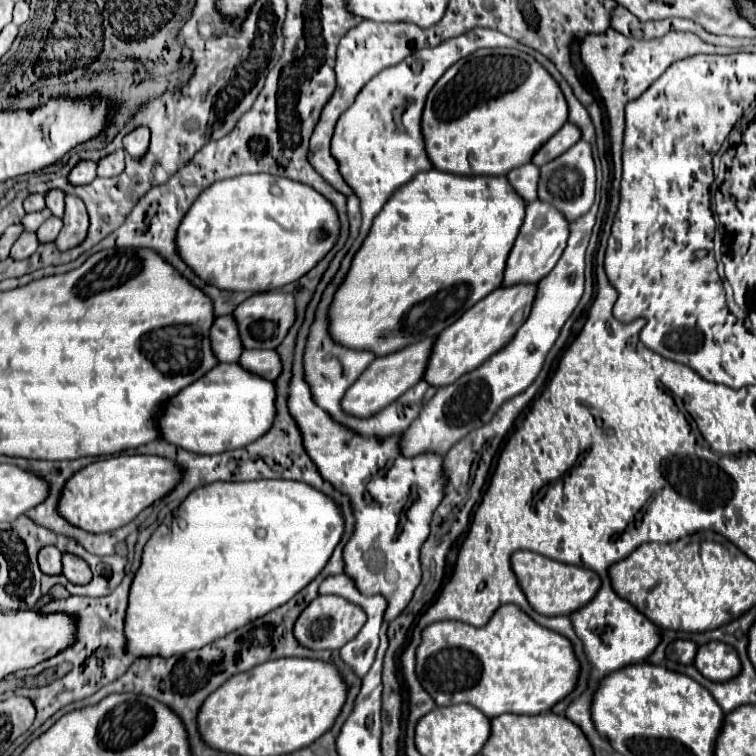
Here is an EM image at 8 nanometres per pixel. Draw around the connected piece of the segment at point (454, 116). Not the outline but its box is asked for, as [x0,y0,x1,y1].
[421,49,567,175]

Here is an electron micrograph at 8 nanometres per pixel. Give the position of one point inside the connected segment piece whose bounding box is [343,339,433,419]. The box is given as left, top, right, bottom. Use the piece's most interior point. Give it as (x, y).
(387, 378)

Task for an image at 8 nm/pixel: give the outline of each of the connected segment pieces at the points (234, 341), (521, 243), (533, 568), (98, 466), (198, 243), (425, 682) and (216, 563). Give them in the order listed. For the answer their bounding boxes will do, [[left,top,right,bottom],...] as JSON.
[[209,315,243,363],[503,199,569,287],[511,551,601,615],[57,455,181,533],[177,173,337,293],[415,605,579,719],[125,481,343,657]]

